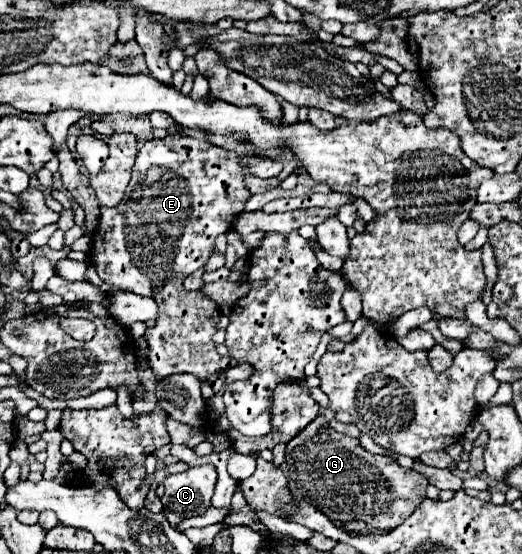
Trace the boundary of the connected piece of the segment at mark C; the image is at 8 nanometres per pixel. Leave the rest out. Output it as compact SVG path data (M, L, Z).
M213 464L193 466L185 472L173 474L165 480L165 516L171 526L177 526L185 518L193 518L211 508L211 496L217 482Z

